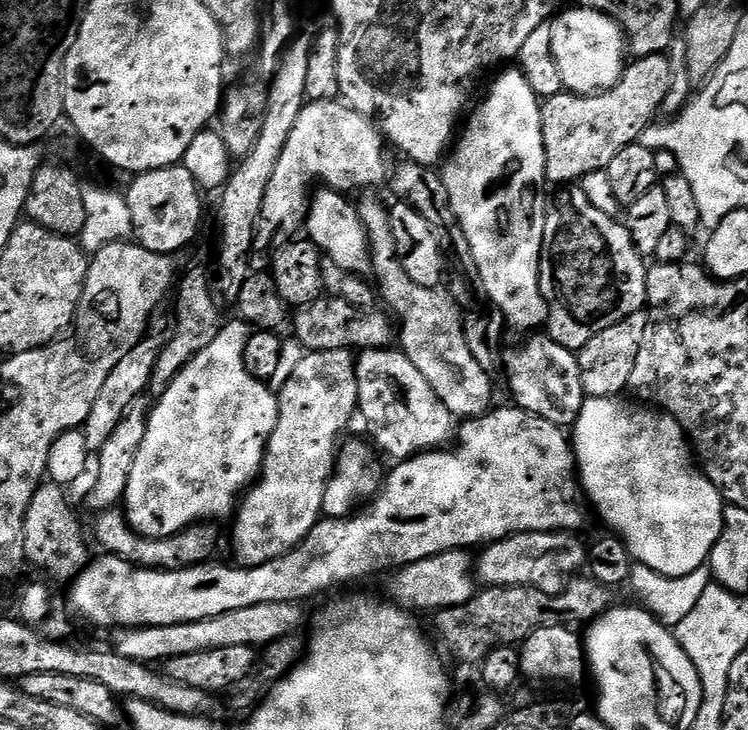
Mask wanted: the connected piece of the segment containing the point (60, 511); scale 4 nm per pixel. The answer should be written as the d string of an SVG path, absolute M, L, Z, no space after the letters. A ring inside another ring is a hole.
M45 482L34 494L28 508L28 522L24 534L24 555L29 565L41 568L56 580L71 582L88 567L88 544L84 541L84 528L59 484Z

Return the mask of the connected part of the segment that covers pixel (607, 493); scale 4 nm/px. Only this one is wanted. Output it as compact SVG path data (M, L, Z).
M597 396L585 399L580 416L574 425L574 431L571 433L570 439L576 454L576 465L578 467L578 479L582 487L583 495L586 497L587 503L596 507L596 512L609 524L611 531L620 539L626 542L626 546L630 550L633 561L638 564L650 566L650 570L654 570L663 576L685 576L694 570L705 567L709 563L709 556L713 546L718 542L719 536L723 532L723 518L726 501L721 496L719 490L708 481L704 475L697 457L694 455L694 449L689 441L684 428L675 420L669 412L659 411L651 406L645 407L643 403L633 402L631 399L617 398L598 398Z

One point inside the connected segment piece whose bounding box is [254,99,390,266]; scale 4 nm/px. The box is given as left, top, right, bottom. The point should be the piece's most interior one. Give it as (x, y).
(333, 146)

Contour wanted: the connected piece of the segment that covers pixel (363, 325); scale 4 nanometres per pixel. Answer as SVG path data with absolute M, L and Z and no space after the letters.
M339 294L325 295L323 298L295 309L296 336L308 352L326 350L367 350L370 348L391 348L398 340L398 324L387 311L361 310L350 306Z

